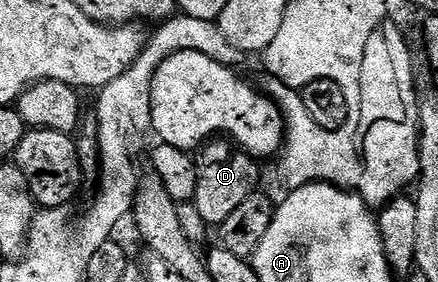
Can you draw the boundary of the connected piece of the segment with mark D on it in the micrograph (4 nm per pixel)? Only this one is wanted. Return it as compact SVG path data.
M229 139L210 140L200 153L201 157L196 158L198 187L192 202L209 227L219 227L239 208L239 203L247 199L247 195L258 192L257 180L261 173L257 170L258 162Z

